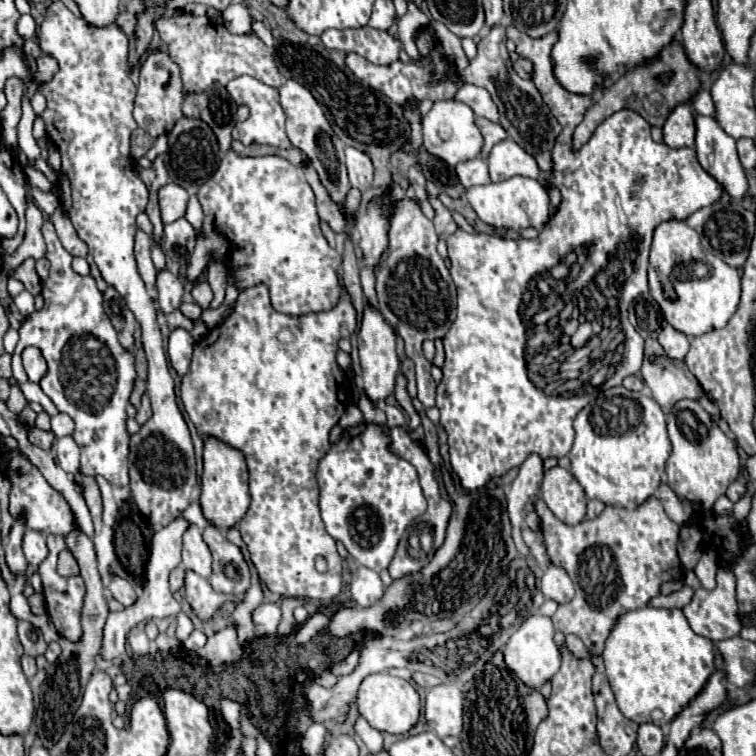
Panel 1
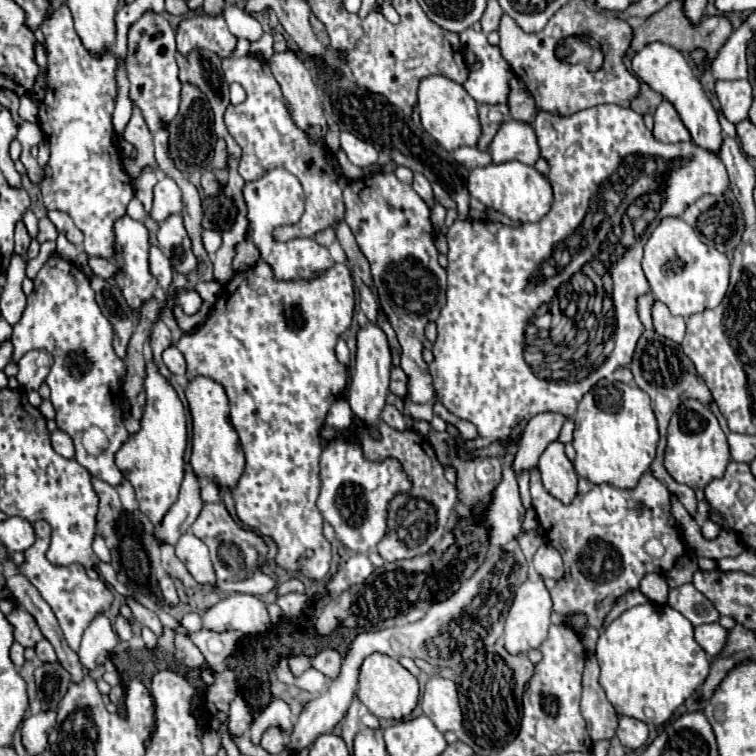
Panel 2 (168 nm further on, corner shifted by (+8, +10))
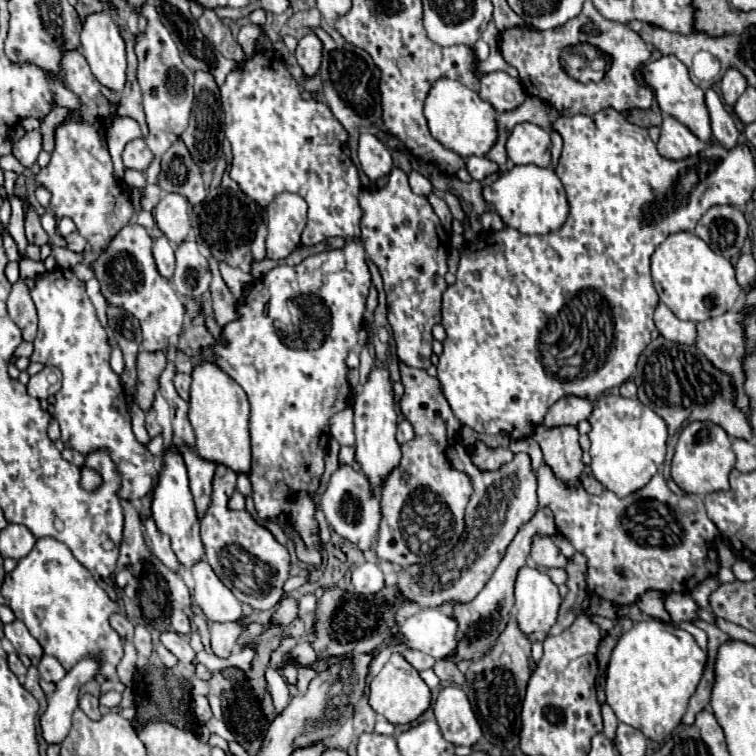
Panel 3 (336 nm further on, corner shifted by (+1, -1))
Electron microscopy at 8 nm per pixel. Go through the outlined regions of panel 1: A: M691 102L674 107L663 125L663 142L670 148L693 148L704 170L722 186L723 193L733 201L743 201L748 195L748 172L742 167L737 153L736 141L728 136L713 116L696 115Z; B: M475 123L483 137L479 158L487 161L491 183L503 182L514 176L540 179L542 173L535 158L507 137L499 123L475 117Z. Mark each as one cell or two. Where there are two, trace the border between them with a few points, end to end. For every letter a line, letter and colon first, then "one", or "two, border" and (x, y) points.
A: two, border (695, 114), (695, 131), (695, 148)
B: two, border (506, 137), (489, 151), (487, 160)

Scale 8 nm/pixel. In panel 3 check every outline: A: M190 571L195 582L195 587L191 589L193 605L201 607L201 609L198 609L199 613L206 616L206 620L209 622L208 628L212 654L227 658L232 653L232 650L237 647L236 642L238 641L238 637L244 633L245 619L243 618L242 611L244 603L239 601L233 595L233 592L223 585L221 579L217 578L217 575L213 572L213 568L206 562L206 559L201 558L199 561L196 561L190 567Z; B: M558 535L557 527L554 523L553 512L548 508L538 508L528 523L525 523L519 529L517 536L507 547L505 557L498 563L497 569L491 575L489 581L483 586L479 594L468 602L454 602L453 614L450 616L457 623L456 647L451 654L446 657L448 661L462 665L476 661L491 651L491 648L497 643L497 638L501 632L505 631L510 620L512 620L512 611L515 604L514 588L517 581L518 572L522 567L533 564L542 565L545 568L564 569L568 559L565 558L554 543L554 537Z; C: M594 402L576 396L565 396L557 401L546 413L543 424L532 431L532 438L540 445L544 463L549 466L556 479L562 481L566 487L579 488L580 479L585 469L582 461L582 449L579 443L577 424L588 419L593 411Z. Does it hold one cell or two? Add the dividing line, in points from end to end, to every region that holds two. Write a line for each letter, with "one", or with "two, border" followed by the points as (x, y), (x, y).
A: two, border (242, 616), (234, 621), (211, 621), (209, 623)
B: two, border (552, 538), (548, 535), (536, 535), (531, 544), (529, 561)
C: two, border (541, 424), (548, 427), (561, 426), (563, 424), (576, 426)

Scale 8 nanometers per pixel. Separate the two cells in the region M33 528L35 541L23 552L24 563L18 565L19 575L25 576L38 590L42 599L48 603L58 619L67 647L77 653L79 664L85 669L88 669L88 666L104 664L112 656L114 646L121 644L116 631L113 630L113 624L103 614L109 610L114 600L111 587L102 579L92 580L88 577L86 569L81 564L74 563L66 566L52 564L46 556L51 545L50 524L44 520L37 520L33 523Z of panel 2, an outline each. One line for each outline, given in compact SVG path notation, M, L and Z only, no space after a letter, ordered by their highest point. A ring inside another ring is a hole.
M44 520L33 523L35 541L27 548L24 554L24 563L18 565L19 575L23 575L34 585L42 599L48 603L54 616L58 619L59 628L62 629L63 639L71 651L78 652L84 630L96 616L109 610L114 600L113 592L102 579L92 580L88 577L86 569L81 564L67 564L58 566L52 564L46 556L51 545L51 526Z
M103 613L96 616L81 638L77 652L79 664L85 669L88 669L88 666L104 664L112 656L116 644L120 645L121 642L109 618Z

